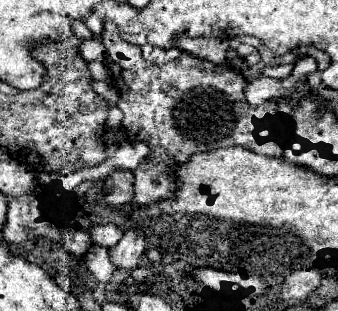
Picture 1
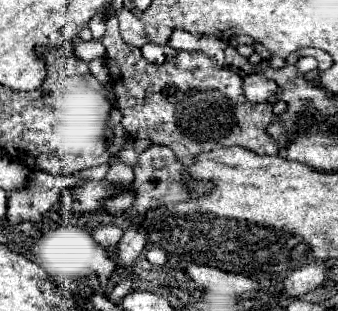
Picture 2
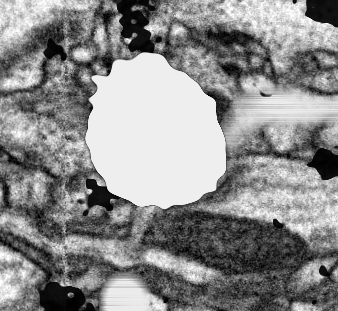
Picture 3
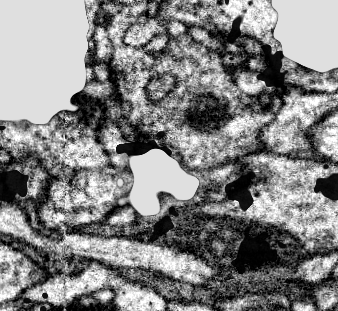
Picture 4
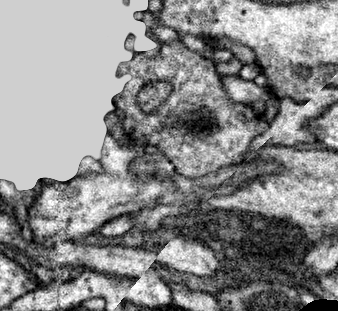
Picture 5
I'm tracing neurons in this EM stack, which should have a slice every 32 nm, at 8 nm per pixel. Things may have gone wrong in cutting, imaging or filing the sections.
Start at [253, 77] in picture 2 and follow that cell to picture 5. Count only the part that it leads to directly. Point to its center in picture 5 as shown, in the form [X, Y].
[240, 91]

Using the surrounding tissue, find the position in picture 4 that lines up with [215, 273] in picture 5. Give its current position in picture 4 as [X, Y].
[208, 281]

